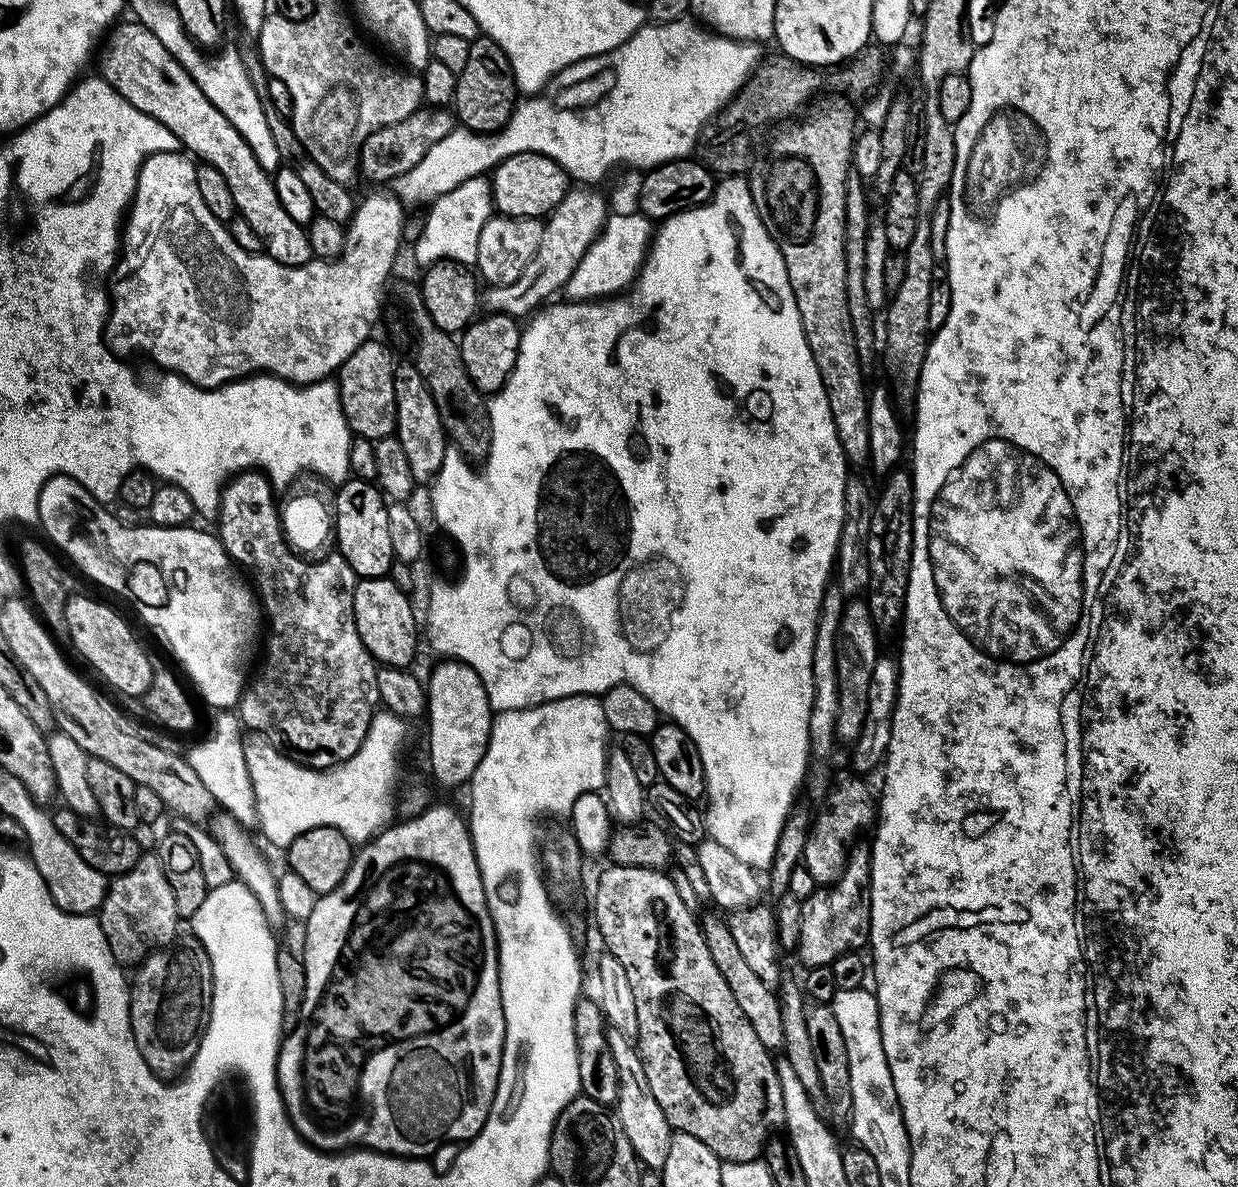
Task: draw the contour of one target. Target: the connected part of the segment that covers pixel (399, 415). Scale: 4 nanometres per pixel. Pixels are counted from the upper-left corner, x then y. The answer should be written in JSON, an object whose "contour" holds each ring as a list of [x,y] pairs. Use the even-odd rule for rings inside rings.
{"contour":[[[397,363],[394,370],[394,400],[396,402],[396,431],[394,434],[402,442],[402,448],[406,450],[406,458],[410,461],[410,472],[414,474],[417,485],[427,485],[436,479],[450,444],[446,439],[440,411],[434,402],[434,394],[430,394],[415,363]]]}

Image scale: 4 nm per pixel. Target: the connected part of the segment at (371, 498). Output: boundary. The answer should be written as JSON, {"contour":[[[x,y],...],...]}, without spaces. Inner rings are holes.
{"contour":[[[349,478],[334,496],[336,548],[356,571],[357,577],[388,576],[394,557],[390,546],[390,518],[383,492],[375,483]]]}

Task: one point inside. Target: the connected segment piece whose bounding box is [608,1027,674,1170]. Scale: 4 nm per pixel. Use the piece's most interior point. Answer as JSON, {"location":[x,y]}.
{"location":[638,1112]}

